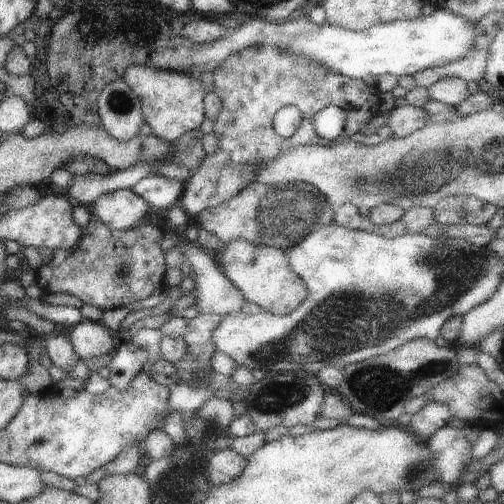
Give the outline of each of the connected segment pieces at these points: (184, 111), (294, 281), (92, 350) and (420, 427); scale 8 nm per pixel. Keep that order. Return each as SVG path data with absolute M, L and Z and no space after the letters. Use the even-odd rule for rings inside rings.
M146 65L129 66L121 78L141 102L144 123L150 126L158 138L170 141L180 138L185 132L200 127L204 114L204 86L196 75L170 69L157 69Z
M236 239L227 245L219 245L214 258L226 278L240 290L248 302L254 302L273 315L287 315L300 307L308 296L308 286L289 264L286 253L276 247L255 245L244 239Z
M85 319L69 328L68 336L78 359L83 361L114 354L119 339L102 321Z
M430 401L413 414L406 428L427 442L436 429L442 428L452 419L453 414L446 403Z

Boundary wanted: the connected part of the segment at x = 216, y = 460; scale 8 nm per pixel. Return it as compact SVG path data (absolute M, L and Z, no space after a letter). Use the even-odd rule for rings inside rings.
M231 447L216 452L207 464L207 479L212 486L220 486L237 479L245 471L247 460Z

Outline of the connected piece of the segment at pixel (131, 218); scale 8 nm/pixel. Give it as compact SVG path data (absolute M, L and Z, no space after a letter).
M131 188L118 189L100 196L90 205L89 212L115 231L126 230L141 223L148 212L148 202Z

